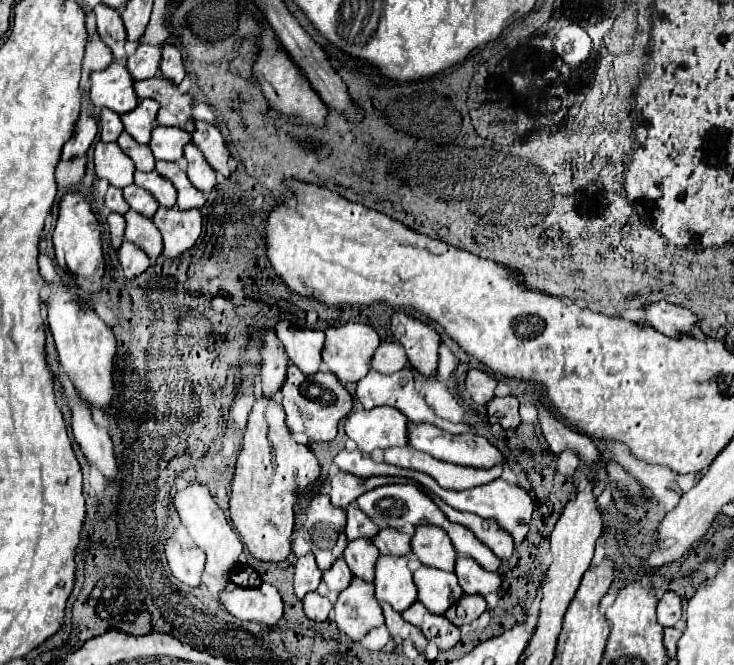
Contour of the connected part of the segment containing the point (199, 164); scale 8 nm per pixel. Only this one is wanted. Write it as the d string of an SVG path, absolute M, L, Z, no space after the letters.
M195 144L185 146L185 158L189 162L187 176L189 180L203 192L211 192L215 186L215 170L209 166L209 162L203 158L203 152L197 150Z

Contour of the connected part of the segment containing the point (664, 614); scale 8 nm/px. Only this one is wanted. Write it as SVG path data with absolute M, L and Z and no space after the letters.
M665 592L657 606L657 620L661 626L677 626L681 620L681 598L675 592Z

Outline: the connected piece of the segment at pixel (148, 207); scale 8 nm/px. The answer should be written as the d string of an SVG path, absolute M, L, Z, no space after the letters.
M135 184L125 186L123 188L123 194L125 194L127 204L135 212L139 212L139 214L143 214L147 218L151 218L155 214L155 210L159 208L159 202L153 198L153 194L147 192L147 190L143 190L143 188L139 188L139 186L135 186Z

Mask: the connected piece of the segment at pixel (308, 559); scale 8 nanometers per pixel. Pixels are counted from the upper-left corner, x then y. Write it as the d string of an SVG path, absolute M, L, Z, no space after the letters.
M311 552L305 554L305 556L301 556L295 562L293 582L295 582L295 596L297 598L303 598L307 592L317 590L317 586L321 582L321 570L317 568L315 556Z

